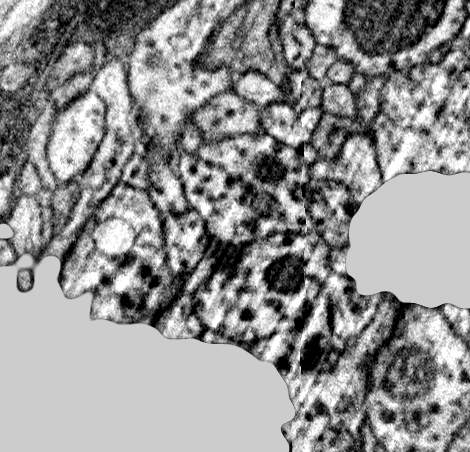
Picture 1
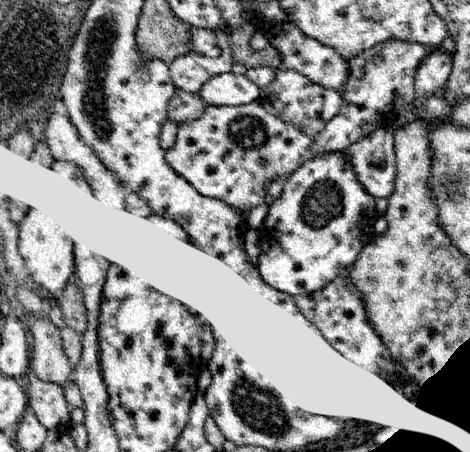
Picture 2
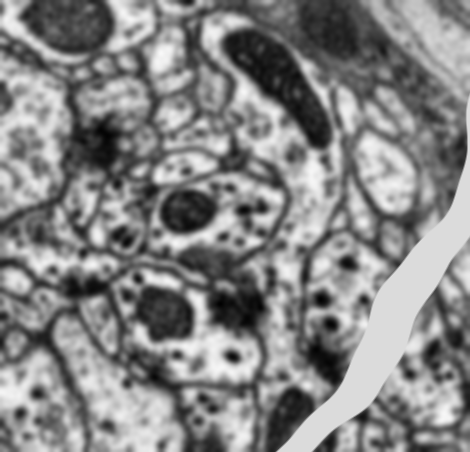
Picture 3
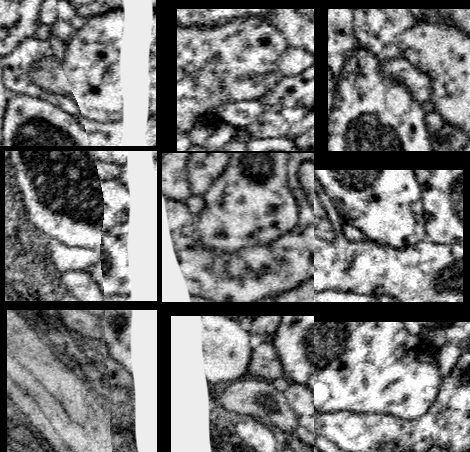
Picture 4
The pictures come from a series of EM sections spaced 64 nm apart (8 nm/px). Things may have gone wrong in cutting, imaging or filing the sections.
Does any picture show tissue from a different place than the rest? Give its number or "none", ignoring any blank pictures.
none

